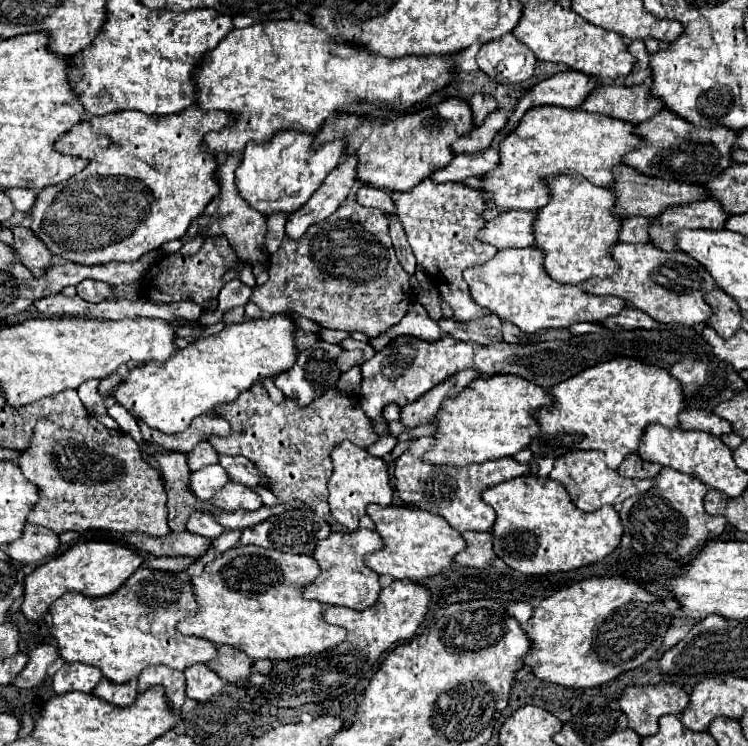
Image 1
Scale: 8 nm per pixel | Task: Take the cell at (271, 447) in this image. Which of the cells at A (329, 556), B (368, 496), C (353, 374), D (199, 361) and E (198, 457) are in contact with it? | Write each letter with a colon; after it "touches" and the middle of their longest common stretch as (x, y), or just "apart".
A: apart
B: touches (331, 460)
C: touches (345, 395)
D: touches (238, 397)
E: touches (214, 446)

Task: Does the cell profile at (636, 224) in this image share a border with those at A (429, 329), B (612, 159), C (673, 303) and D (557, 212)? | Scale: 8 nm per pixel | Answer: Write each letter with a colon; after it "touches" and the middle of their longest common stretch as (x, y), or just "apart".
A: apart
B: apart
C: touches (635, 242)
D: touches (621, 230)

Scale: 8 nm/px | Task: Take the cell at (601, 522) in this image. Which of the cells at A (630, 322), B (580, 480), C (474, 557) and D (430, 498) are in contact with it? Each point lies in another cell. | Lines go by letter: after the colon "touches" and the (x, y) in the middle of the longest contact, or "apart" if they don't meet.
A: apart
B: touches (574, 502)
C: touches (492, 545)
D: touches (493, 486)

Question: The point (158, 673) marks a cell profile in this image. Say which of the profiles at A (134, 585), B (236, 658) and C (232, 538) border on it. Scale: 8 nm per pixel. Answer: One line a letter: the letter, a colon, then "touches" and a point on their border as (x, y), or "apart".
A: touches (161, 665)
B: apart
C: apart

